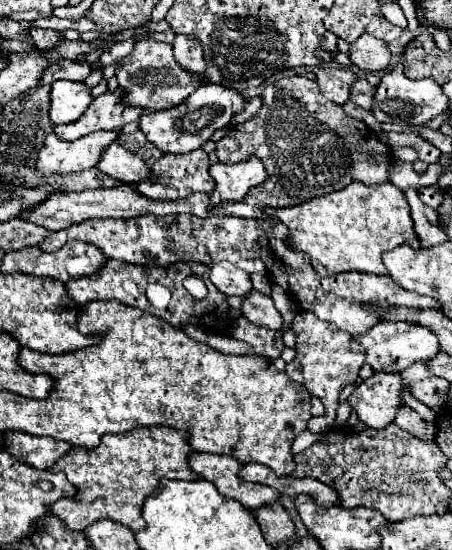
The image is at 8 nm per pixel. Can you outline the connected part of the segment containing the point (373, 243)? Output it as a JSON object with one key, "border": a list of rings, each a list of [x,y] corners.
{"border":[[[349,183],[343,191],[333,191],[317,199],[295,207],[269,209],[267,215],[279,219],[289,231],[289,247],[299,253],[307,253],[313,269],[319,277],[343,273],[343,271],[367,271],[375,275],[387,275],[381,255],[399,245],[409,244],[419,249],[409,215],[409,205],[403,191],[393,183],[367,187],[363,183]]]}

